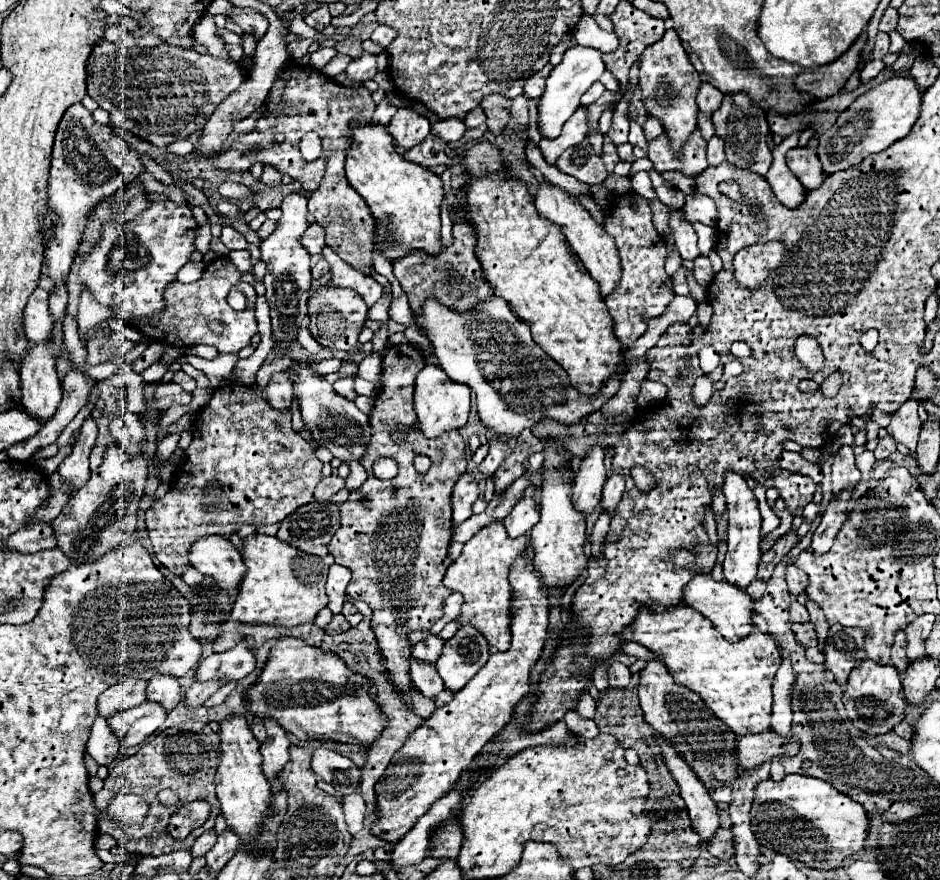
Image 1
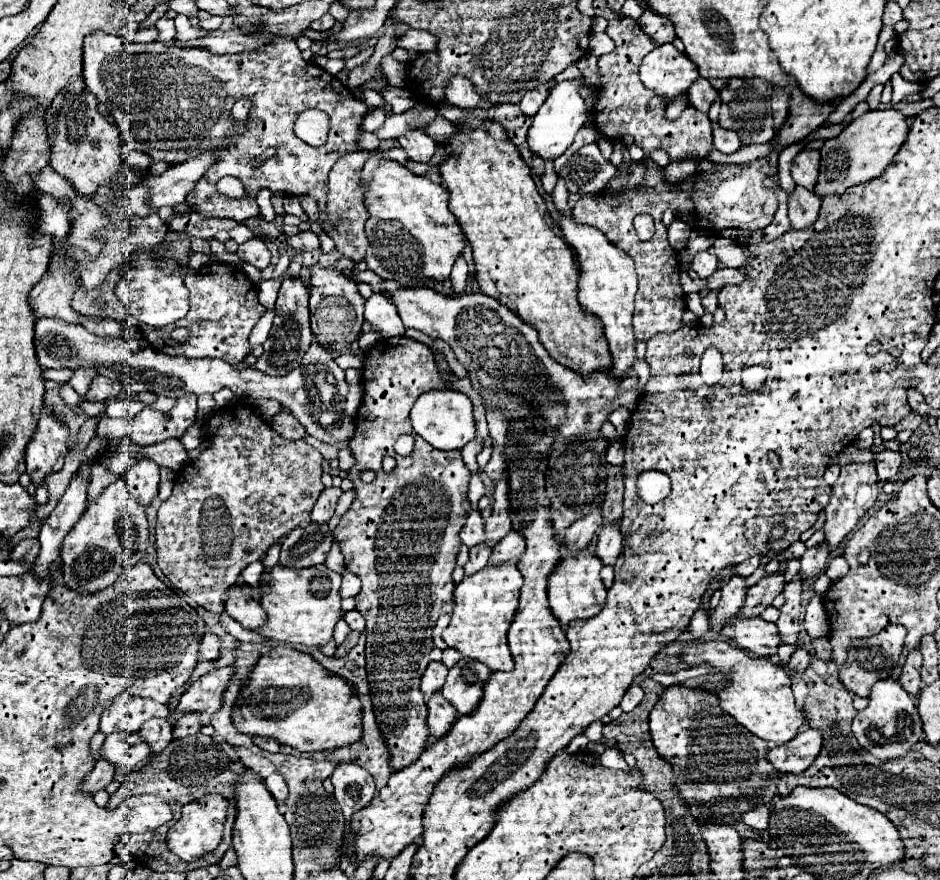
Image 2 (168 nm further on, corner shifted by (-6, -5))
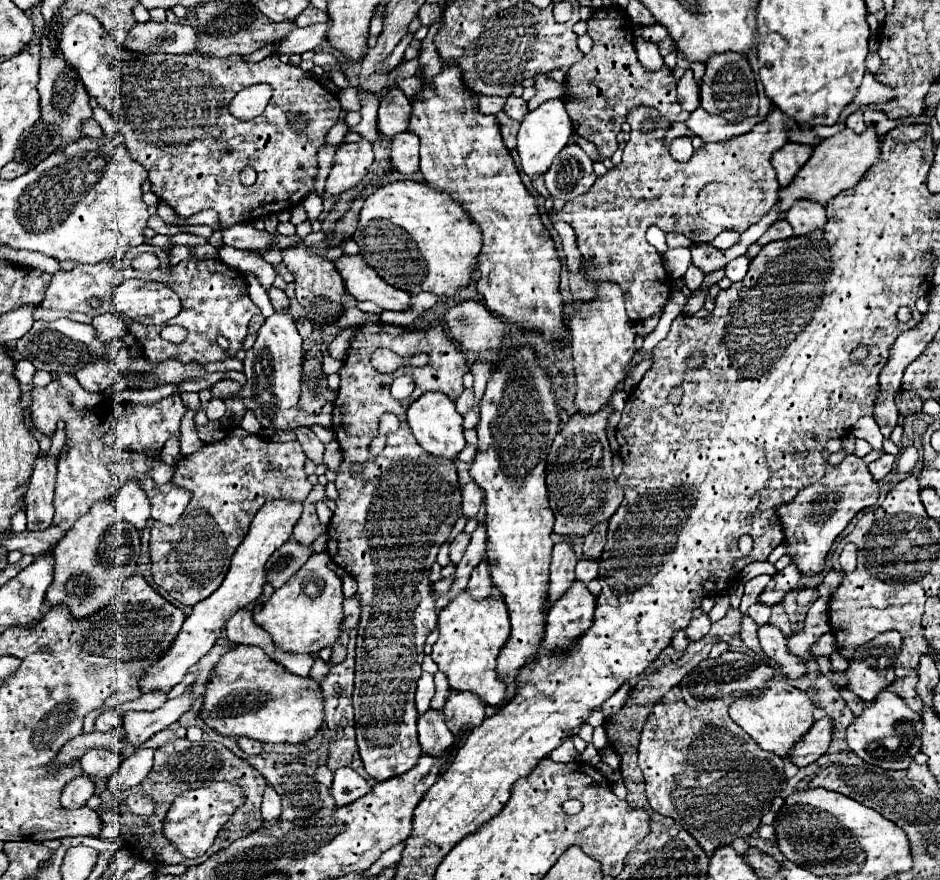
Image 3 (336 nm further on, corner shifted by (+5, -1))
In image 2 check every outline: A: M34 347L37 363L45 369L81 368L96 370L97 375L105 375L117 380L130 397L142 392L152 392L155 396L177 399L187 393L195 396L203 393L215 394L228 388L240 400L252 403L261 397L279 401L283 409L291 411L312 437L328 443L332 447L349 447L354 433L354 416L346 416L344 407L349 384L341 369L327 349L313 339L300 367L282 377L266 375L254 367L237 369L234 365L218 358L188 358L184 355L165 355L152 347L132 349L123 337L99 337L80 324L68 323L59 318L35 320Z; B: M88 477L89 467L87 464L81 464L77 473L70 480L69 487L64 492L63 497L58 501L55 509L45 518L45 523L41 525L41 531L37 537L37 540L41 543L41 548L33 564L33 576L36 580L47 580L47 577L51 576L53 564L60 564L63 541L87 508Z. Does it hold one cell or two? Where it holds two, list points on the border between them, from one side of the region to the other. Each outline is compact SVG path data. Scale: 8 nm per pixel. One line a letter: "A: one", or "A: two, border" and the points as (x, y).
A: one
B: one

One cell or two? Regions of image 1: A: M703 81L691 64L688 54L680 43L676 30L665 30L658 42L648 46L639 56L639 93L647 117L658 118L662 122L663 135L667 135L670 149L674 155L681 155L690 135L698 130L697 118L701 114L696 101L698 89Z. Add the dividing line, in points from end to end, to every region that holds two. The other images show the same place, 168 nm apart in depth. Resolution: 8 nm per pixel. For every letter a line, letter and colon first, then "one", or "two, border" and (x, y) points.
A: one

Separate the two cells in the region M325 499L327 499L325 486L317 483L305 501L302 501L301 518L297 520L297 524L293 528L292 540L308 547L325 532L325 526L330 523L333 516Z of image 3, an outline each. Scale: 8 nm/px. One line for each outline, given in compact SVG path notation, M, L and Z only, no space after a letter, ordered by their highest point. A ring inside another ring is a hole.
M317 483L309 492L309 496L305 498L305 501L302 501L301 518L297 520L292 533L292 540L298 541L298 544L304 544L306 547L311 546L325 532L325 527L321 525L315 512L315 504L323 497L326 497L325 486Z
M323 497L323 499L317 501L317 504L315 504L315 512L318 516L317 519L319 519L319 522L324 527L330 523L331 517L333 516L333 512L330 511L325 503L325 499L327 499L327 497Z

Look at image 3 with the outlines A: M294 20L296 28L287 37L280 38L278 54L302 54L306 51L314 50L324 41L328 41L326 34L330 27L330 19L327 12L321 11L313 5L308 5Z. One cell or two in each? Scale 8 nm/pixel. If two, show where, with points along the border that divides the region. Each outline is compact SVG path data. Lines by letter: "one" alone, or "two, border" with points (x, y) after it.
A: two, border (329, 21), (312, 24), (296, 27)

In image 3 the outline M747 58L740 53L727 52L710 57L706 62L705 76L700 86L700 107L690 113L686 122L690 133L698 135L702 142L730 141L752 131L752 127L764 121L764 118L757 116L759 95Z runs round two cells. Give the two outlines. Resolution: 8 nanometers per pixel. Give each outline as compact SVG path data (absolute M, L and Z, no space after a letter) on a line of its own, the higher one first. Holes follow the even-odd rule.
M727 52L710 57L706 62L705 76L700 86L700 106L706 113L724 116L726 121L732 122L758 115L759 95L747 58L740 53Z
M700 106L690 113L686 124L690 133L698 135L702 142L712 143L730 141L735 137L739 137L739 135L752 131L752 127L763 121L764 118L760 116L736 122L726 121L724 116L706 113Z

